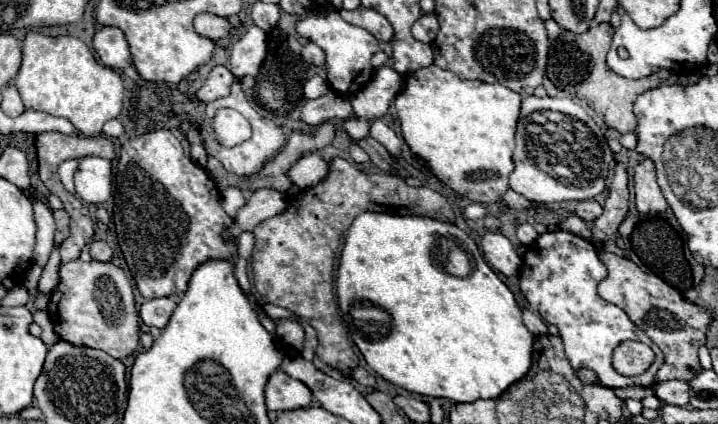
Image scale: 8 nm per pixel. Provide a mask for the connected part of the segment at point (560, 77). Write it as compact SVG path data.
M594 24L584 34L562 32L554 40L554 46L548 52L546 76L556 88L566 90L570 96L586 102L604 120L608 128L614 128L620 134L626 134L626 132L634 132L638 124L636 116L632 114L632 104L638 98L638 94L650 88L656 88L660 84L666 84L670 80L670 70L660 70L642 80L626 80L622 76L616 76L606 66L606 52L612 44L612 34L614 34L614 28L610 24Z

